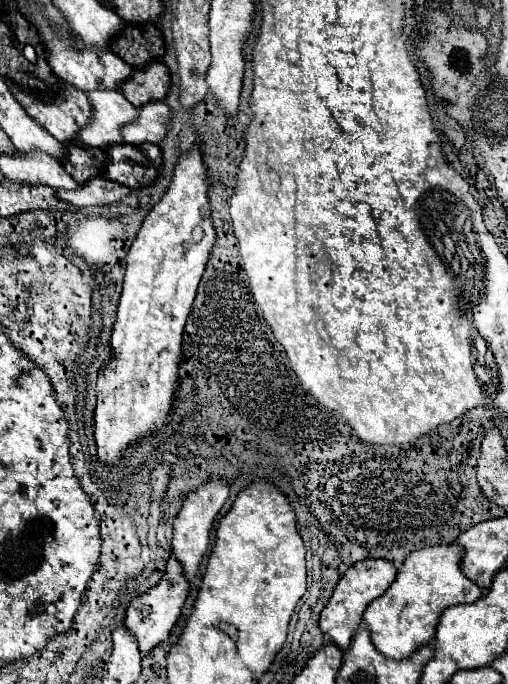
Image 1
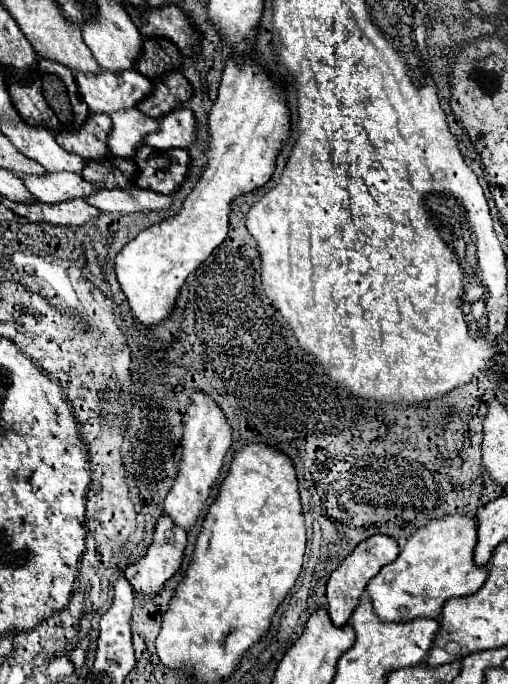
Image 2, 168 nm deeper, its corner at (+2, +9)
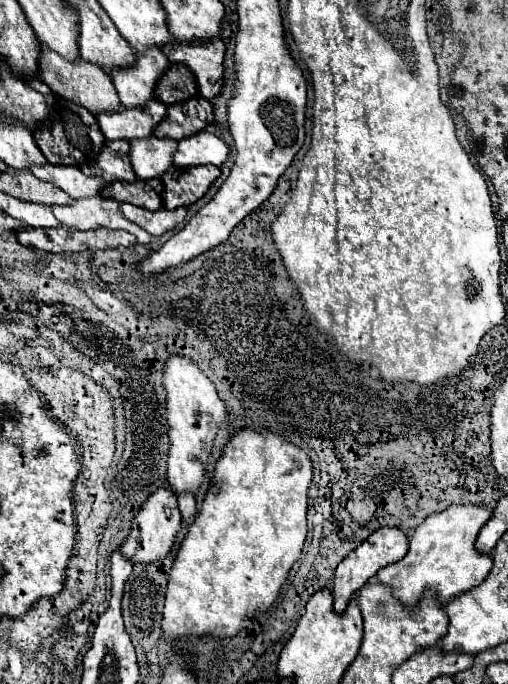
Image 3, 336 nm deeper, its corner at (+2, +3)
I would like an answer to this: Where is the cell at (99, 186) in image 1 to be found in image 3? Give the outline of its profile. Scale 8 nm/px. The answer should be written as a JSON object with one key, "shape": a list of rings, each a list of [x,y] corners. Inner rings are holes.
{"shape":[[[120,203],[120,211],[128,221],[140,225],[142,229],[146,229],[154,237],[158,237],[158,235],[166,233],[168,229],[176,227],[186,217],[186,207],[178,207],[174,211],[164,209],[164,207],[156,209],[156,211],[148,211],[148,209],[138,207],[138,205]]]}

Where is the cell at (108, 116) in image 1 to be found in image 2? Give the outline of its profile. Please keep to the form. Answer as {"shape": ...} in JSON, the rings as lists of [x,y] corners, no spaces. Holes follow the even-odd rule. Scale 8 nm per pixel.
{"shape":[[[138,109],[118,111],[118,113],[112,113],[110,117],[112,117],[114,127],[108,137],[108,147],[116,157],[134,159],[134,149],[138,145],[144,145],[142,137],[146,137],[146,133],[154,133],[154,129],[158,129],[158,121],[146,117]]]}

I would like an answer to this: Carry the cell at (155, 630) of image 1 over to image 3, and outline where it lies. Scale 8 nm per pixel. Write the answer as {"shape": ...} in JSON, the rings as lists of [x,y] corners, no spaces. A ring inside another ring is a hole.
{"shape":[[[160,487],[156,491],[156,495],[150,495],[150,499],[144,503],[140,513],[136,515],[132,531],[130,531],[128,539],[124,541],[124,545],[120,547],[120,553],[132,563],[164,561],[164,557],[170,555],[180,529],[182,529],[182,515],[180,515],[180,509],[178,509],[176,495],[168,487]]]}

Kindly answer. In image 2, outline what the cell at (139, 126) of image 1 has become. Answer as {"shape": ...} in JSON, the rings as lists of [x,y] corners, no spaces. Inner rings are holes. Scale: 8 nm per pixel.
{"shape":[[[180,107],[158,119],[160,131],[146,137],[146,143],[158,149],[188,149],[196,141],[196,117],[192,111]]]}

